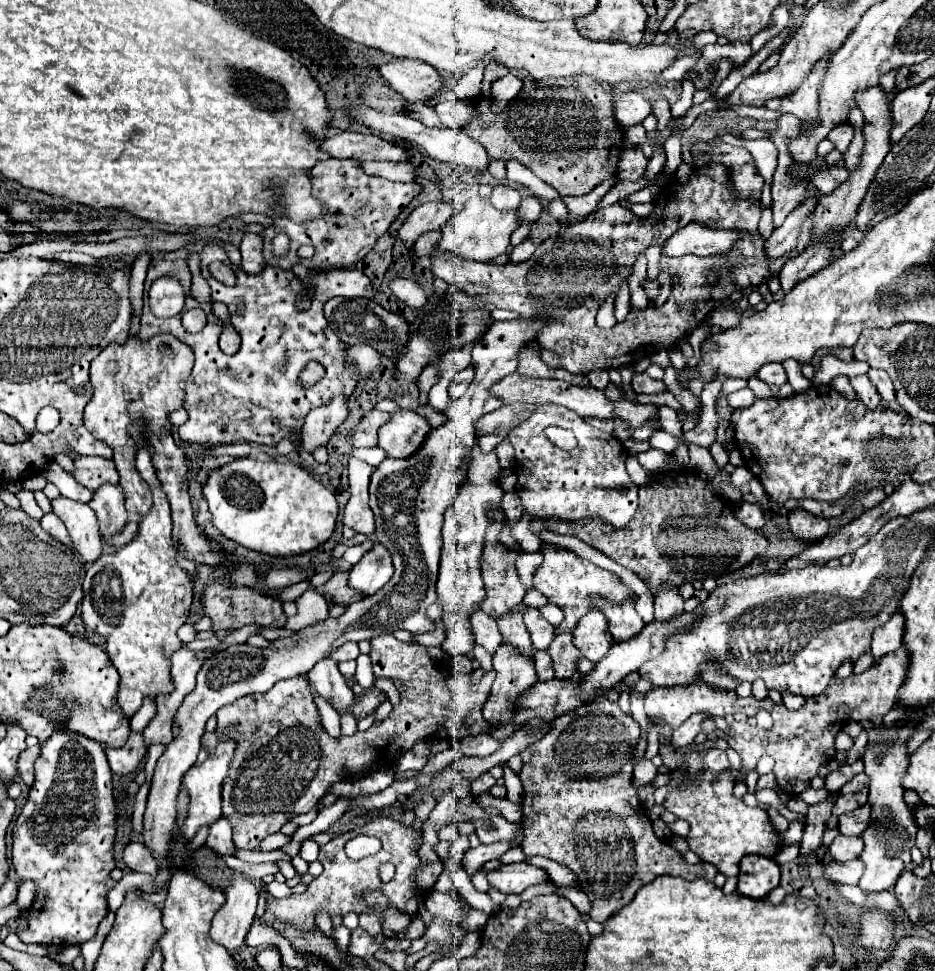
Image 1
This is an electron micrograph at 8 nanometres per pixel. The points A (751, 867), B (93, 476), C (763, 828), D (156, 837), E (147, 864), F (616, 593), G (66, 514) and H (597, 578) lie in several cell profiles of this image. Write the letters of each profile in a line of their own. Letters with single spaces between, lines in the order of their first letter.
A
B
C
D
E
F H
G

